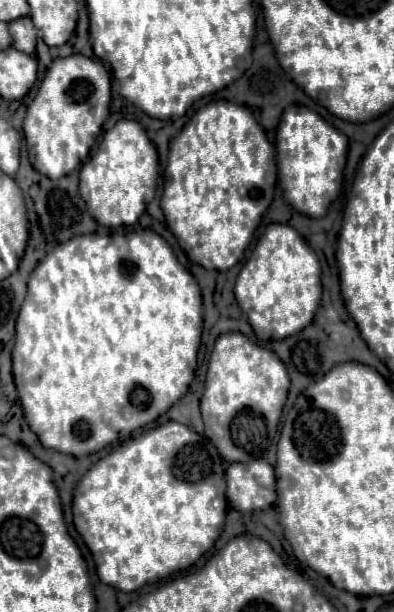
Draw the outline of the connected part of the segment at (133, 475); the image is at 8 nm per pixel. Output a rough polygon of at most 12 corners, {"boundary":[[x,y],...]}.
{"boundary":[[180,422],[94,464],[74,526],[104,584],[186,570],[220,536],[226,466]]}

